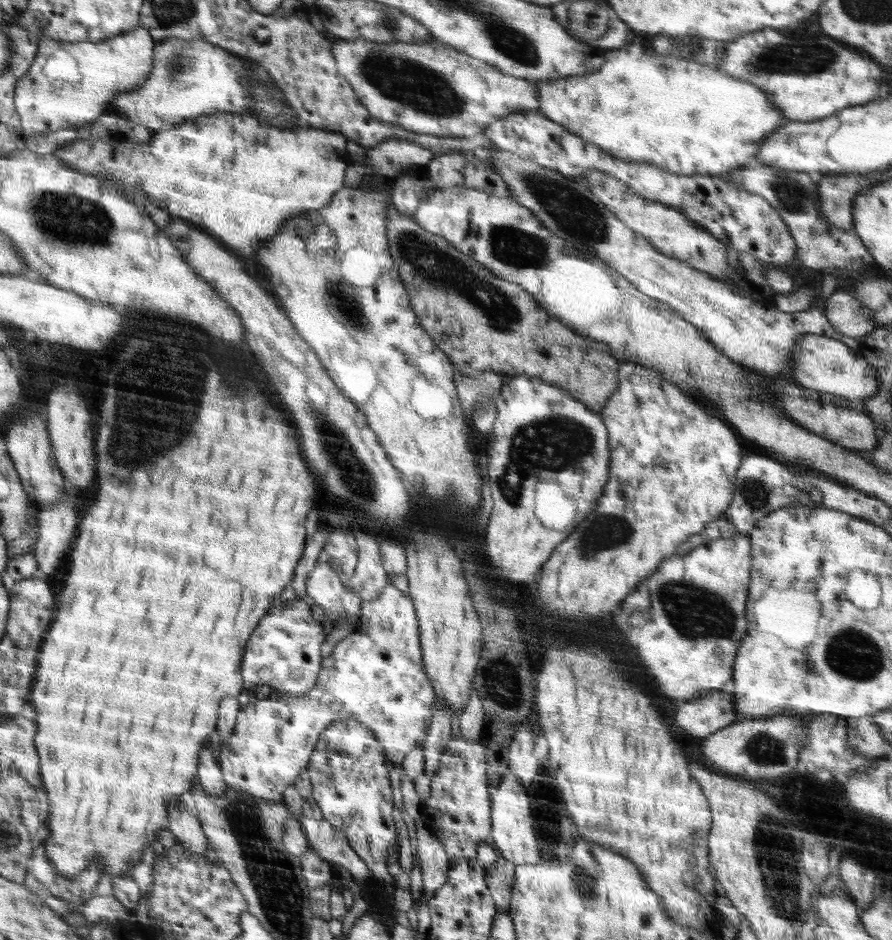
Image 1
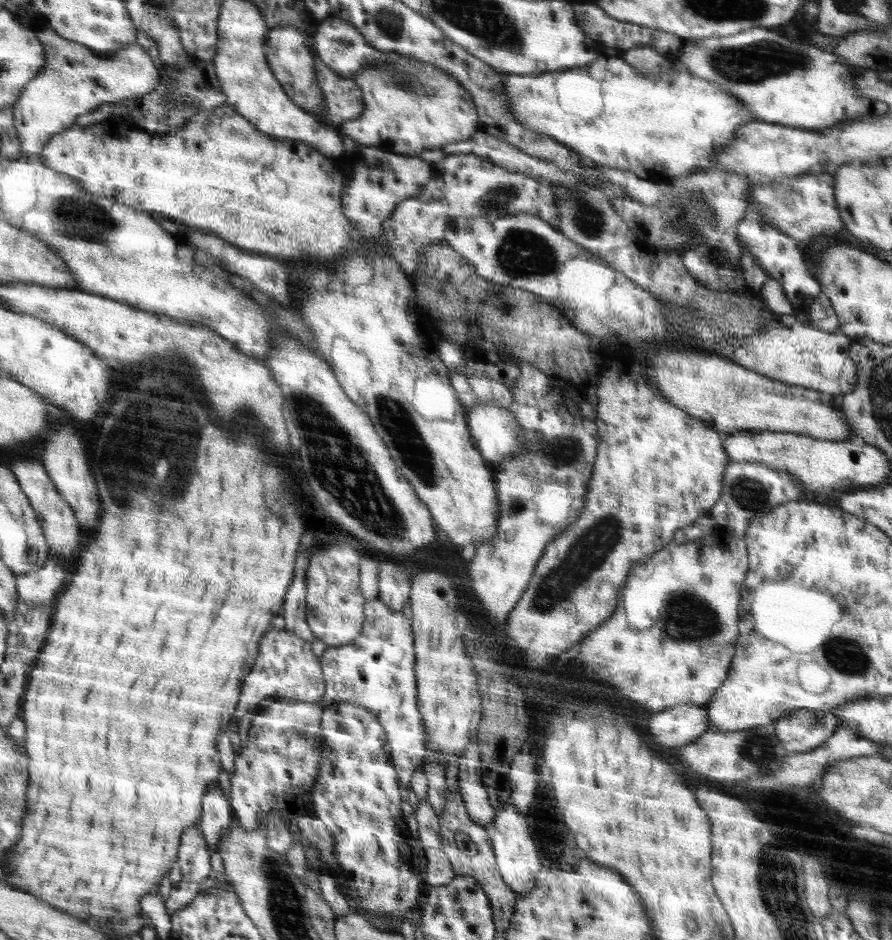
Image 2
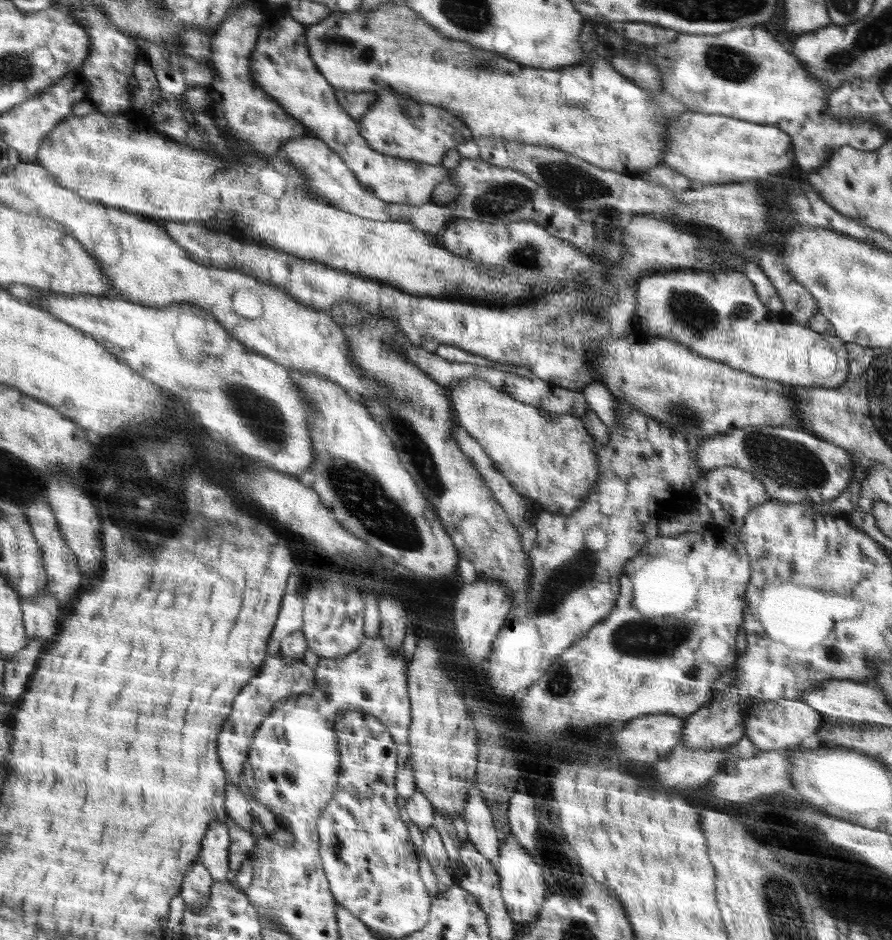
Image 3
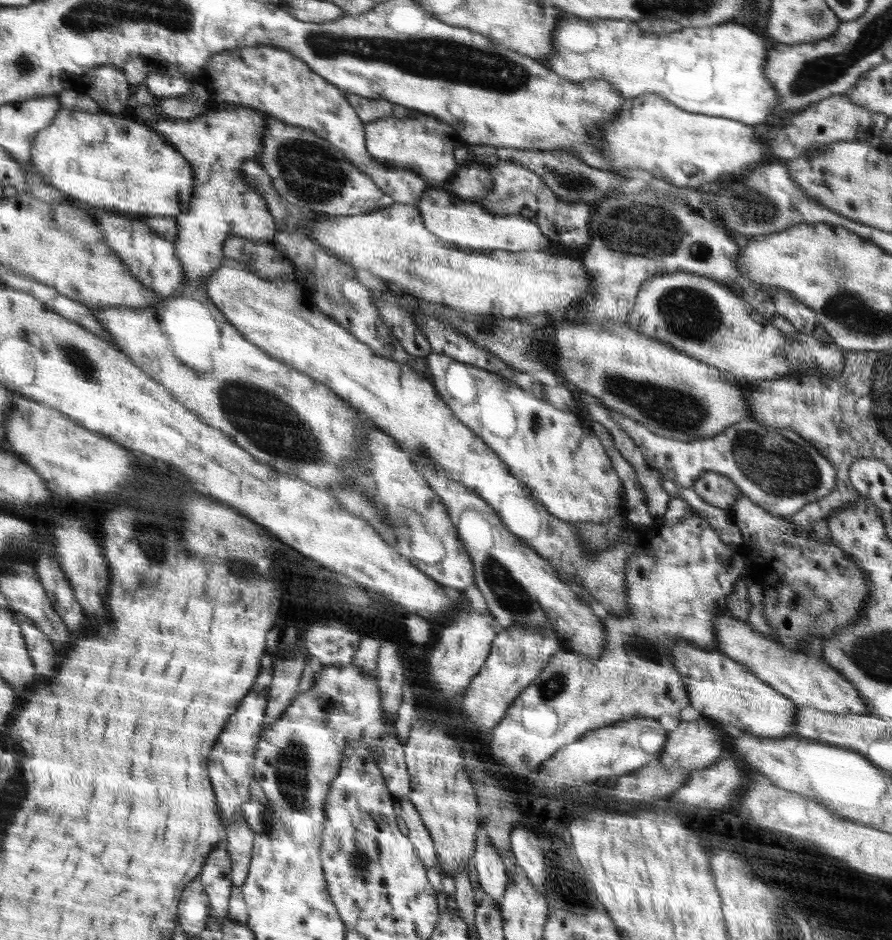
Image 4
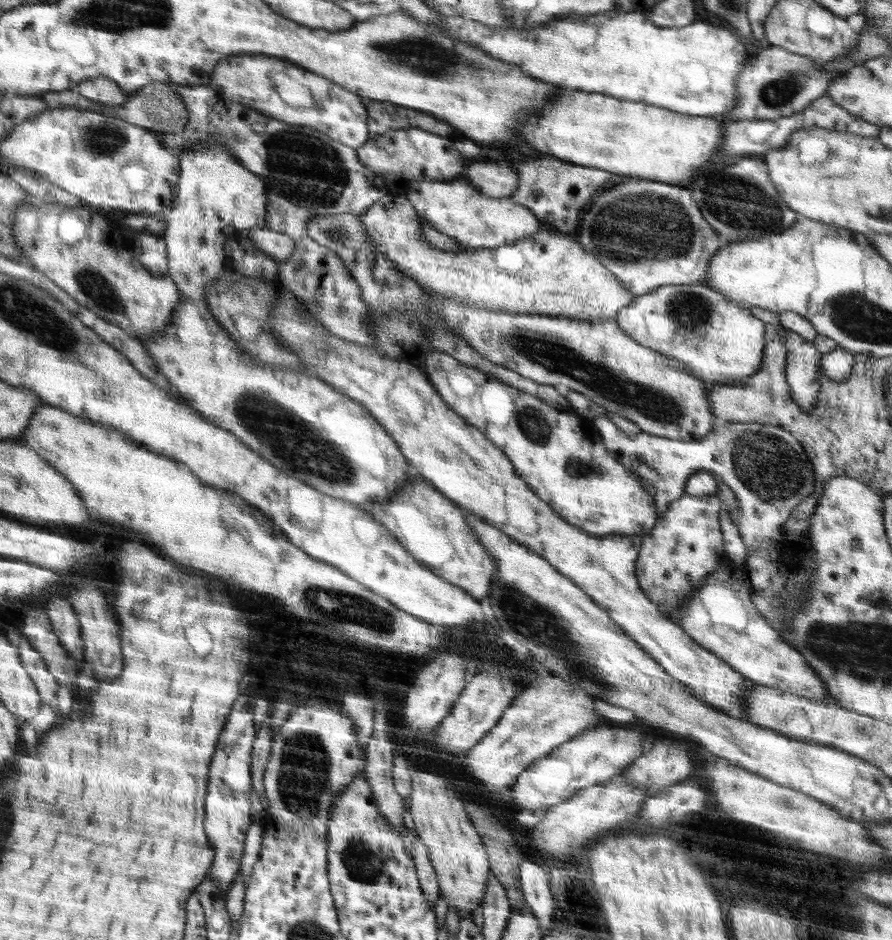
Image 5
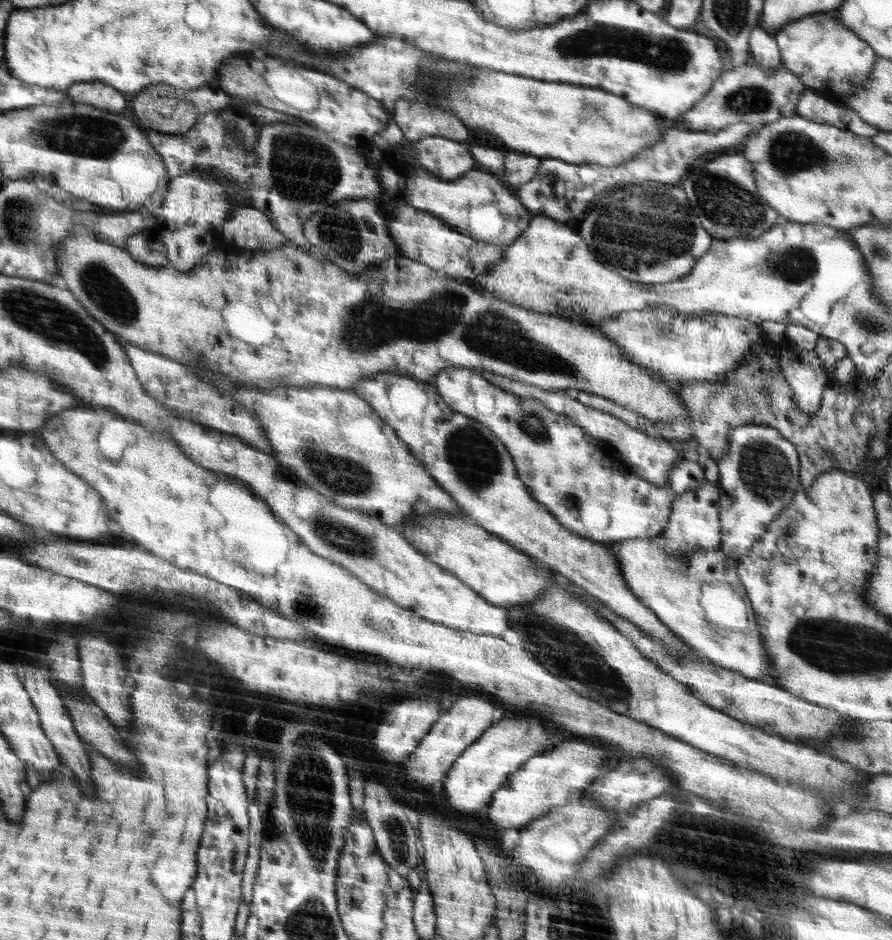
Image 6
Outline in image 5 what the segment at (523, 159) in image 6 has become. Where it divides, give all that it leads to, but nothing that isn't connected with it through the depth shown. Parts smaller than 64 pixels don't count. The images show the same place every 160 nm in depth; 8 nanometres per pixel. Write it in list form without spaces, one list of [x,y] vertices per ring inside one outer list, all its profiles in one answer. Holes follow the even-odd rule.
[[[490,158],[483,160],[473,160],[466,167],[466,176],[464,180],[470,181],[475,188],[486,196],[494,198],[508,199],[514,194],[518,186],[518,173],[516,164],[494,164],[490,162]]]

